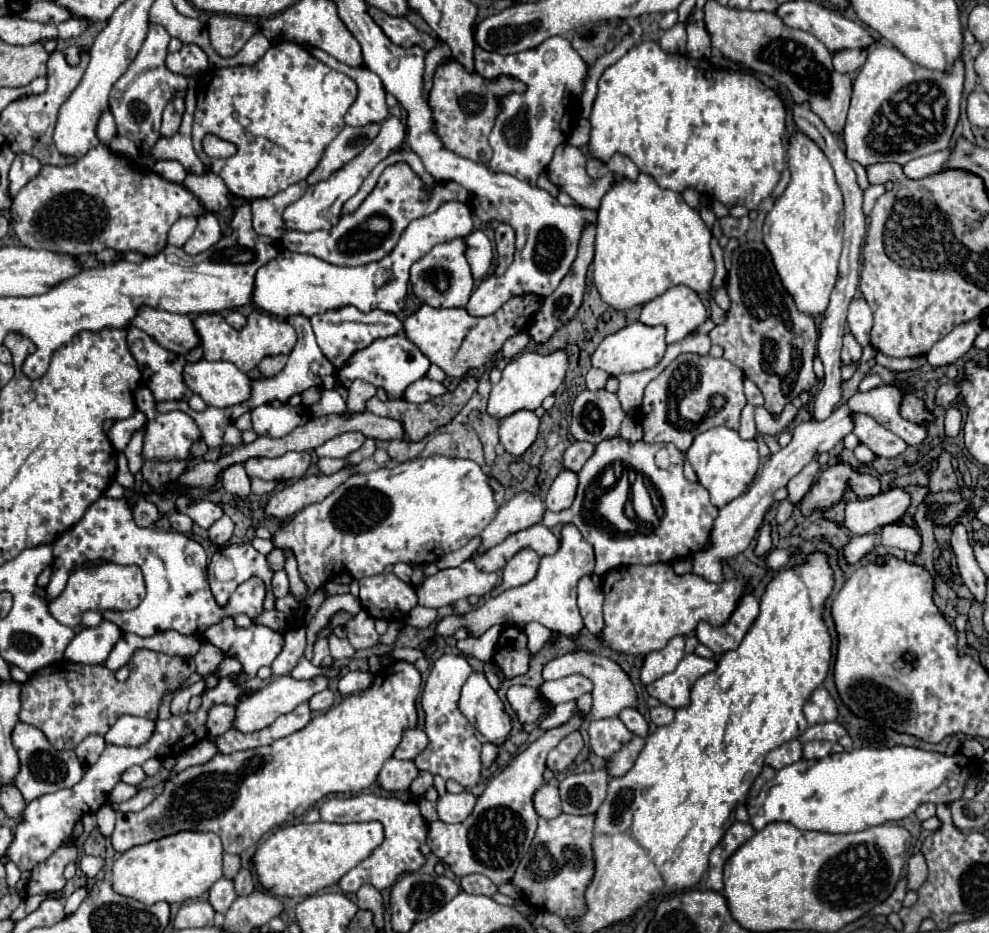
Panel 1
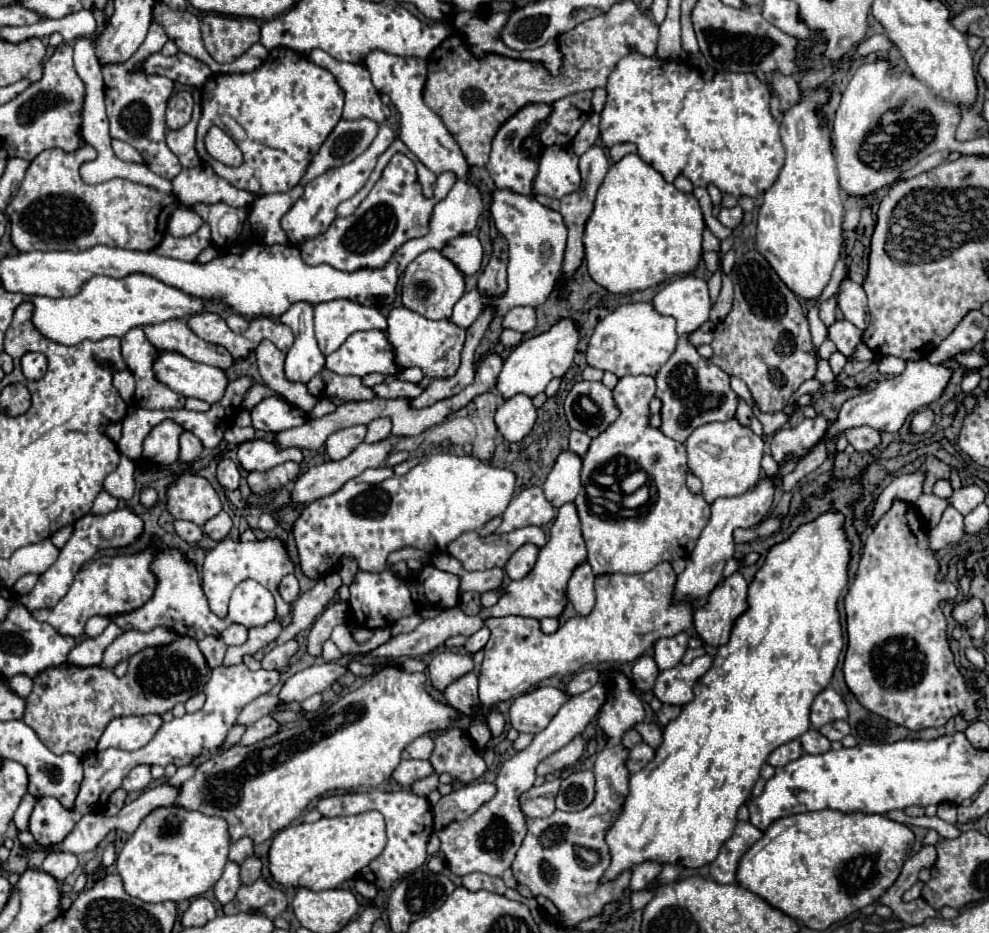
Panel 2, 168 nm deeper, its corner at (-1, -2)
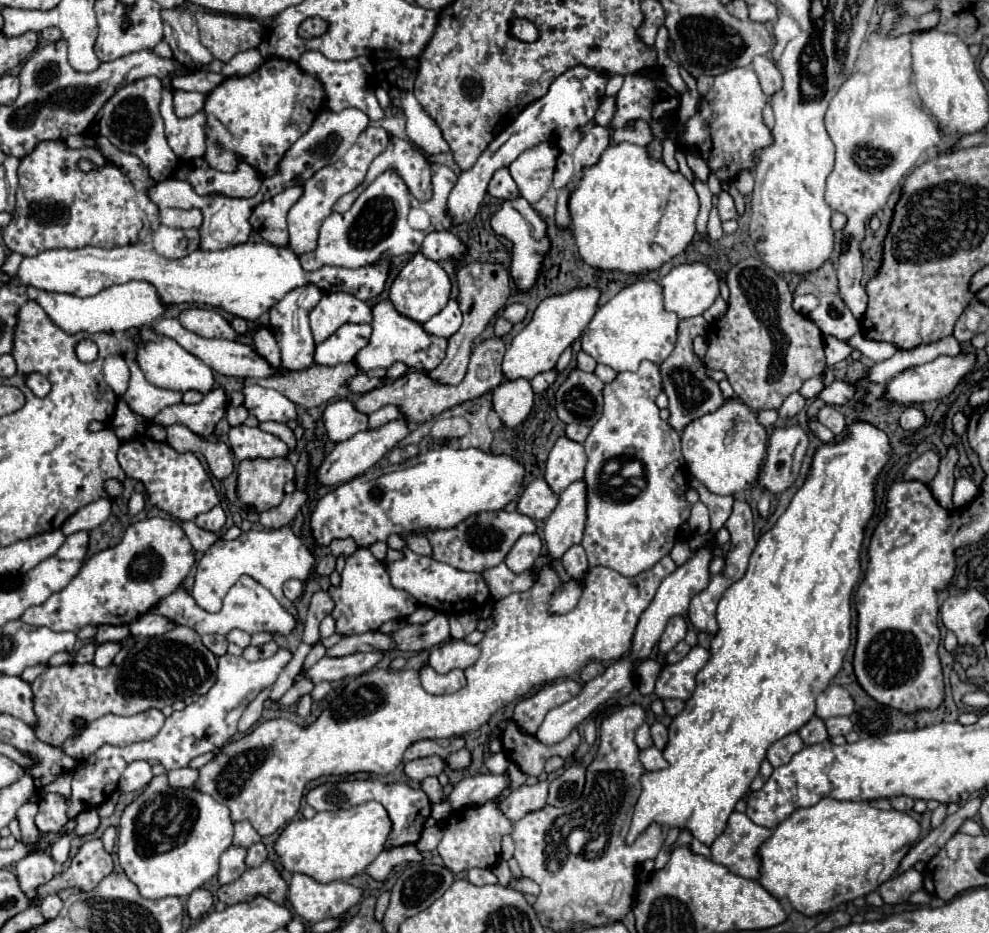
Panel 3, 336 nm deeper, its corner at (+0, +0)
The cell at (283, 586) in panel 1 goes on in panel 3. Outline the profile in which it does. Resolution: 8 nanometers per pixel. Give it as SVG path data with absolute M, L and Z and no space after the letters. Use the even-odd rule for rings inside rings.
M289 580L289 582L285 582L283 592L285 592L285 596L287 596L291 602L295 602L295 600L301 596L301 592L303 592L301 580Z

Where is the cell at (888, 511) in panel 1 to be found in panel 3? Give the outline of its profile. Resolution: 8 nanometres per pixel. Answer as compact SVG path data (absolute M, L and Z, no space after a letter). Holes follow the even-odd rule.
M925 452L907 466L903 480L919 480L929 484L937 474L937 466L939 466L939 456L935 452Z

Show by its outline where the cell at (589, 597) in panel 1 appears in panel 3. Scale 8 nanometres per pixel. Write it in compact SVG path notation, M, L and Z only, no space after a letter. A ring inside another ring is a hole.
M571 546L563 554L561 562L563 562L563 568L565 568L565 572L569 574L571 580L575 580L575 582L583 582L585 580L587 570L589 570L589 562L585 558L583 546Z

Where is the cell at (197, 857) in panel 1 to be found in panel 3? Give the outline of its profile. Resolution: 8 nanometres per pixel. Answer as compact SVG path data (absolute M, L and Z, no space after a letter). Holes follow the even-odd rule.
M155 776L147 790L141 792L123 812L119 824L117 856L127 878L139 888L139 894L149 900L167 896L189 896L193 890L201 888L219 872L219 856L231 846L233 822L229 818L229 808L215 802L211 796L201 794L195 788L173 790L167 784L167 776Z

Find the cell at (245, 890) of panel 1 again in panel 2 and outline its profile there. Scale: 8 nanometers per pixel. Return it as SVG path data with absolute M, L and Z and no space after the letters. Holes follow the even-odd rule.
M250 856L240 864L240 878L244 884L252 884L254 880L258 880L260 872L262 872L262 862L256 856Z

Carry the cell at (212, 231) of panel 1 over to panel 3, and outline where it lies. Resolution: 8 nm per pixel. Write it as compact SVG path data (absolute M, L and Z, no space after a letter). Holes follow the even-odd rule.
M159 226L151 236L151 250L165 258L185 258L199 248L199 230L175 230Z

